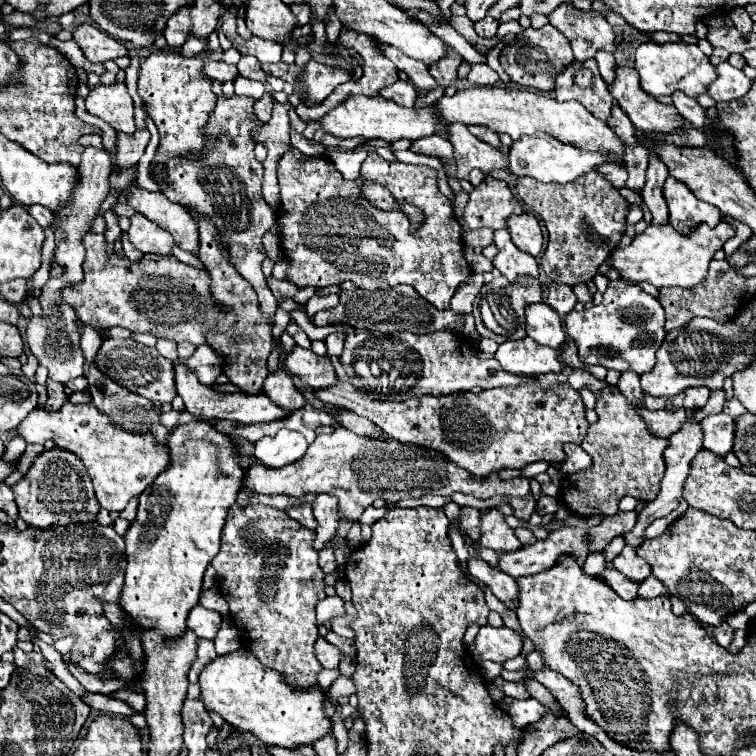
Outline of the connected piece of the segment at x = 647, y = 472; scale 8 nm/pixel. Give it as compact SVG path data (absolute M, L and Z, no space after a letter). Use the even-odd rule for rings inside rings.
M604 386L604 390L600 390L596 412L598 422L590 426L582 442L582 448L594 458L594 464L590 470L580 472L580 480L566 476L566 482L562 482L560 488L562 504L576 516L614 516L620 512L618 502L626 494L650 502L656 498L660 482L664 478L664 450L668 442L648 432L634 406L626 402L616 386Z

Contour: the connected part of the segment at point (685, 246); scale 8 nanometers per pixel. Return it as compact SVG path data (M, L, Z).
M720 222L716 228L710 228L708 224L696 226L696 230L690 230L688 234L680 234L672 224L664 226L648 226L642 234L638 234L630 246L616 248L612 252L612 266L620 270L622 278L628 280L648 280L656 288L662 286L680 286L680 288L692 288L700 284L706 278L708 264L716 250L724 246L728 238L734 236L734 226L728 222Z

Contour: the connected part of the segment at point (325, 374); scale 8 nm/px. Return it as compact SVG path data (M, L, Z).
M294 346L290 352L286 352L286 356L282 360L282 368L288 374L298 376L304 382L304 386L314 388L314 390L336 384L336 376L334 376L330 358L316 356L312 350L302 348L302 346Z

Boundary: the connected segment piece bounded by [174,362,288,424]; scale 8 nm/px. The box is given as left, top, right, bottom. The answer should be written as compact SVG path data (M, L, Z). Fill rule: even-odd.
M180 362L174 364L174 378L176 378L176 392L182 396L186 410L192 412L198 420L216 420L216 418L228 418L228 420L236 420L242 424L254 424L254 422L272 422L278 418L286 418L288 412L280 410L266 394L220 394L214 392L210 386L202 386L196 378L196 374L192 374L192 370L184 370L184 366L180 366Z

